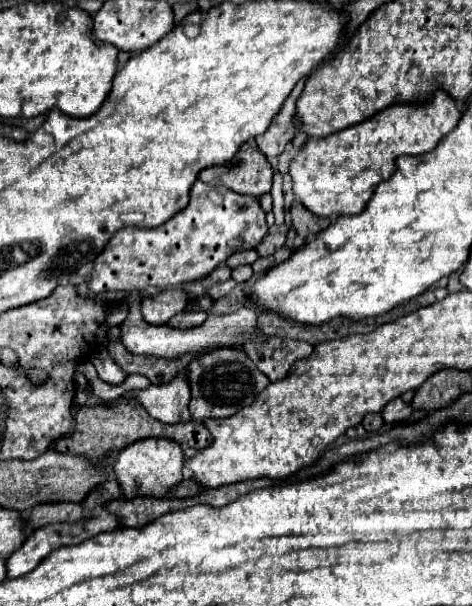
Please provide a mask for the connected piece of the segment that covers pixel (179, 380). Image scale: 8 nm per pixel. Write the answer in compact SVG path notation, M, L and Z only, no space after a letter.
M184 371L178 373L168 385L150 385L144 391L132 389L122 397L138 399L144 405L144 409L162 423L174 425L180 421L192 421L188 413L190 389L188 389L188 379Z

